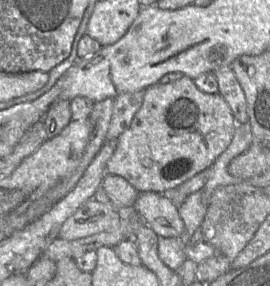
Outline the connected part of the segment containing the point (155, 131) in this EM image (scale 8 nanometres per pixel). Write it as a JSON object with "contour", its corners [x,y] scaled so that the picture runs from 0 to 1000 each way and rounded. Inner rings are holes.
{"contour":[[[693,266],[626,294],[585,287],[533,315],[519,381],[474,448],[430,490],[430,517],[396,566],[393,605],[456,619],[515,675],[600,678],[770,591],[852,503],[870,448],[863,395],[811,325],[770,329],[737,315]]]}

